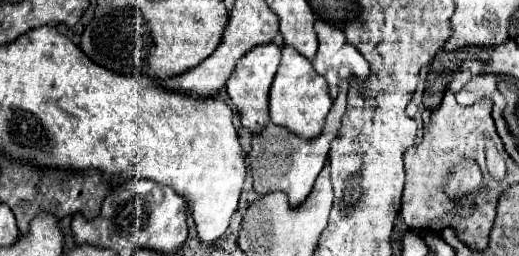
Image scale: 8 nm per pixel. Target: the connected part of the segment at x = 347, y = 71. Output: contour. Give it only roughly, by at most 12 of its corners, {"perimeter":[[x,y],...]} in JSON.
{"perimeter":[[316,21],[320,47],[312,59],[330,97],[342,79],[366,79],[368,61],[344,31]]}

